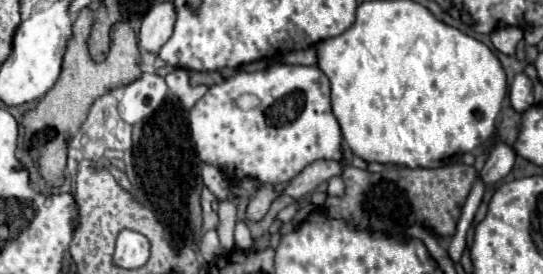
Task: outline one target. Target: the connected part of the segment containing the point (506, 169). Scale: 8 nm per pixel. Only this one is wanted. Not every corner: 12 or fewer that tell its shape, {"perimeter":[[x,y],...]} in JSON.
{"perimeter":[[505,142],[491,150],[481,176],[503,180],[515,166],[515,150]]}

